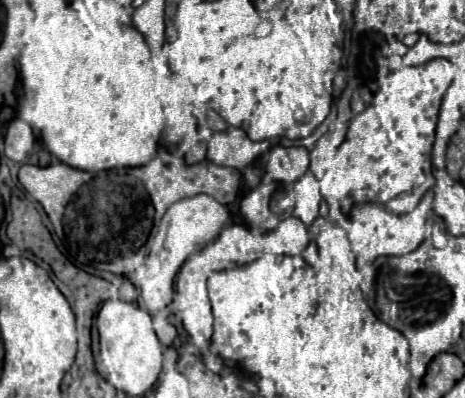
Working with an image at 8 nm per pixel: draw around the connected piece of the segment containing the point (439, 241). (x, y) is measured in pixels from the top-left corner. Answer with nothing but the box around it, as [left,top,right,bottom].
[422,198,448,247]

